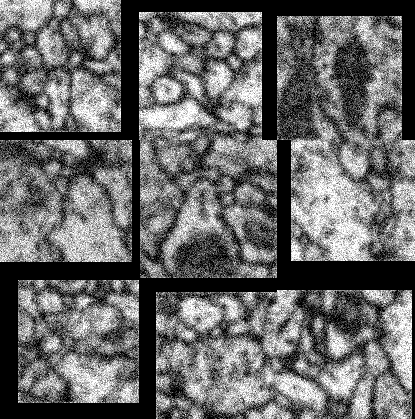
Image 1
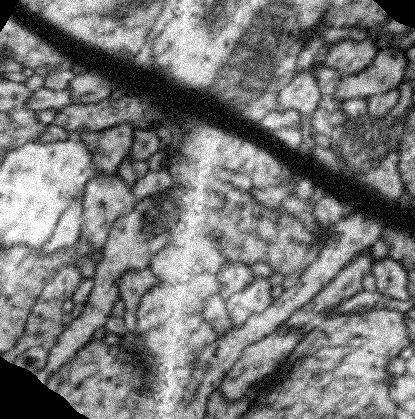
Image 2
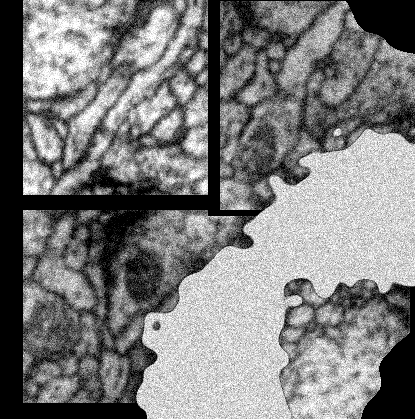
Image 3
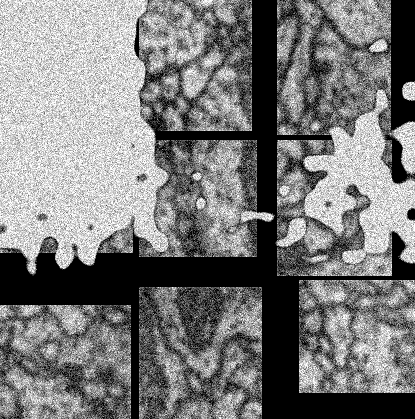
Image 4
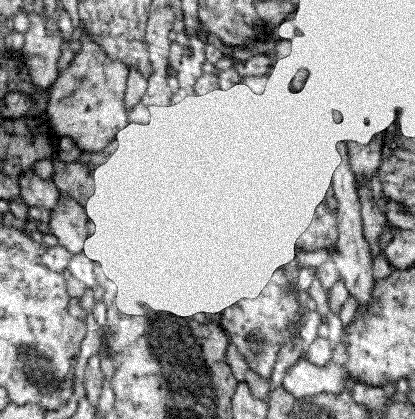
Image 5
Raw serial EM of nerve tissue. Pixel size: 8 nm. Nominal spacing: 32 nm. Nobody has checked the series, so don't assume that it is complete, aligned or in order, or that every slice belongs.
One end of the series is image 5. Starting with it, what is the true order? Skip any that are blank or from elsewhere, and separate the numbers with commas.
5, 2, 3, 4, 1

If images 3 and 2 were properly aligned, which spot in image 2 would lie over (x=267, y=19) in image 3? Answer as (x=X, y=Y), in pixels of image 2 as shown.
(x=118, y=357)

